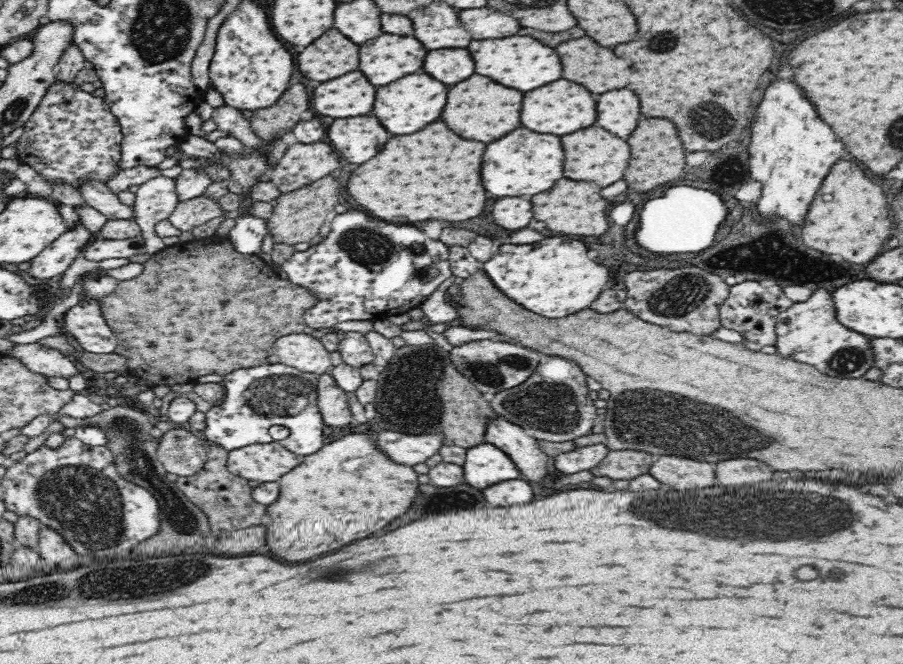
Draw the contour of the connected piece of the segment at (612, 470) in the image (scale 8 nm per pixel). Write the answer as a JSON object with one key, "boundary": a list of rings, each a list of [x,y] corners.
{"boundary":[[[642,450],[610,451],[594,468],[592,473],[612,480],[632,480],[650,473],[657,456]]]}

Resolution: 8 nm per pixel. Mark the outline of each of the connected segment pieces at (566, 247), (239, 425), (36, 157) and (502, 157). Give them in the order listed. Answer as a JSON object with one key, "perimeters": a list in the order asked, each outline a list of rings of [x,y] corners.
{"perimeters":[[[[556,236],[534,244],[504,244],[486,264],[484,272],[508,298],[546,318],[564,318],[588,308],[610,278],[604,266],[588,258],[588,248],[578,240]]],[[[262,363],[258,366],[246,367],[230,372],[223,377],[222,385],[225,388],[224,398],[221,402],[213,404],[205,412],[205,423],[201,431],[204,440],[209,444],[220,445],[222,448],[231,451],[251,444],[264,445],[274,441],[268,434],[268,429],[275,424],[288,427],[289,435],[286,440],[279,440],[279,443],[288,448],[294,454],[314,454],[322,448],[322,428],[325,425],[321,412],[317,405],[317,384],[318,375],[309,372],[302,372],[294,367],[282,363]]],[[[55,81],[40,101],[38,108],[25,122],[24,133],[17,141],[17,160],[22,164],[32,166],[50,183],[68,183],[76,188],[80,187],[87,179],[106,183],[111,176],[121,170],[118,167],[121,140],[120,125],[102,97],[93,97],[92,93],[80,89],[76,83]]],[[[518,128],[504,138],[490,142],[482,160],[482,182],[494,196],[534,196],[550,190],[556,180],[564,178],[564,150],[554,134],[534,134],[532,130]]]]}

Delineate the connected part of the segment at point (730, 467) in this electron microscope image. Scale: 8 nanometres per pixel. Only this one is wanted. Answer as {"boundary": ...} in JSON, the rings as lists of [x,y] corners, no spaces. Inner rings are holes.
{"boundary":[[[734,458],[716,464],[716,478],[722,486],[740,486],[740,484],[756,484],[772,478],[772,468],[760,460],[750,458]]]}

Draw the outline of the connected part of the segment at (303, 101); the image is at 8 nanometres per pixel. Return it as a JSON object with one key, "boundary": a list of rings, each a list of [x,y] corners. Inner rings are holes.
{"boundary":[[[290,84],[286,94],[268,108],[254,110],[250,121],[256,136],[263,140],[278,138],[290,132],[296,122],[302,120],[302,112],[308,110],[308,92],[304,84]]]}

